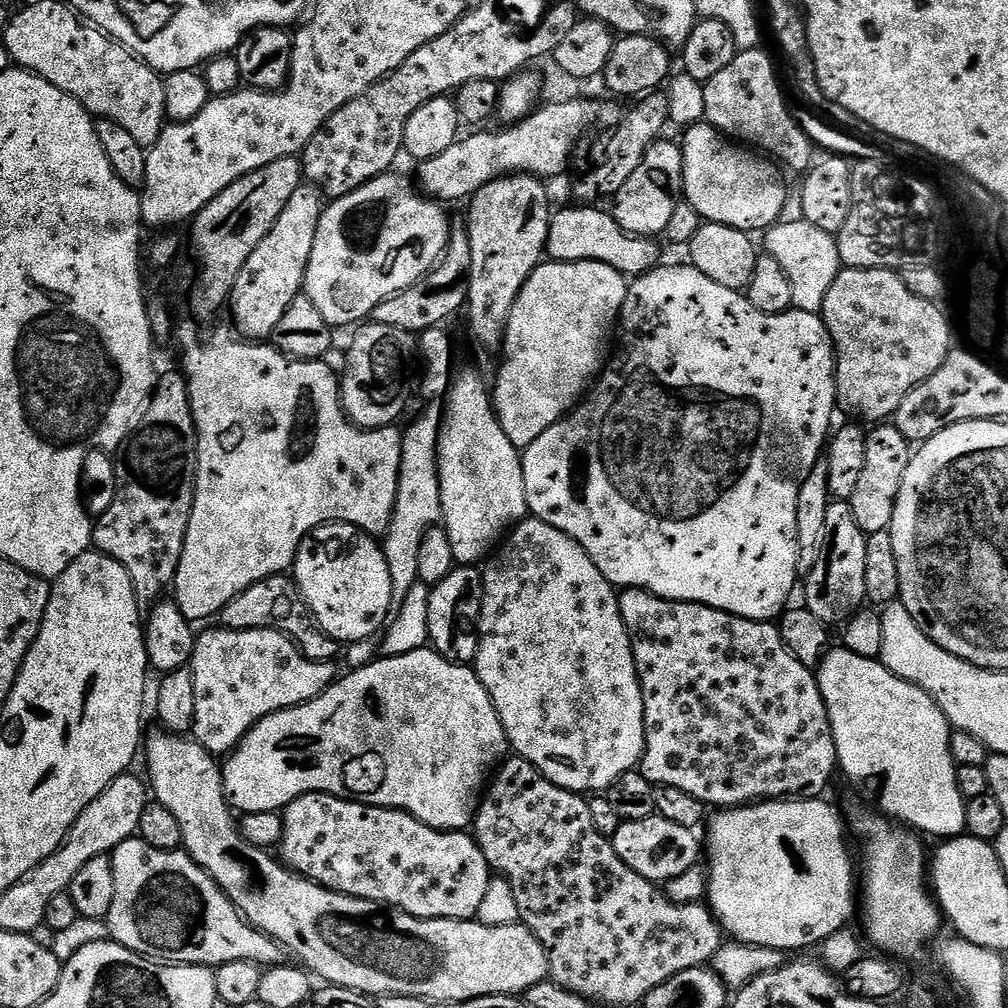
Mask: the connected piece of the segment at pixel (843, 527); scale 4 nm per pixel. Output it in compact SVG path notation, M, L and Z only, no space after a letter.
M838 500L829 503L828 509L826 510L826 542L822 542L822 554L818 558L818 566L814 566L814 570L808 577L803 581L802 592L804 588L804 600L803 603L811 610L814 614L814 618L822 618L822 622L829 626L843 625L847 620L855 614L855 612L861 611L866 604L866 542L868 541L867 535L858 526L858 522L854 522L854 510L852 509L851 503L846 500Z

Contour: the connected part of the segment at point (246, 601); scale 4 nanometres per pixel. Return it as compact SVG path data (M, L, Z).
M281 574L279 576L271 576L270 578L266 578L262 582L254 582L254 586L250 586L246 590L242 590L242 594L238 594L238 598L234 598L230 601L225 608L220 611L220 615L218 617L219 623L223 625L225 628L233 628L234 630L250 630L251 628L269 628L270 630L274 630L275 632L281 632L283 636L287 636L289 640L292 641L293 644L296 645L297 648L300 649L300 652L306 658L310 658L314 662L332 662L335 661L337 658L336 655L341 655L342 648L341 645L338 643L335 638L332 636L328 636L326 633L322 631L320 625L316 623L316 619L312 616L312 611L308 609L308 603L302 598L302 594L300 593L300 588L296 584L295 579L291 575L288 574Z

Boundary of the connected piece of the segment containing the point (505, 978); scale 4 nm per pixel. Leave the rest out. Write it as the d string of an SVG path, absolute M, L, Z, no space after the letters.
M154 728L154 731L152 731L149 736L147 733L145 737L144 755L145 754L148 758L148 776L146 775L146 780L150 785L151 795L154 797L155 803L166 806L166 810L170 810L170 814L174 814L174 819L178 821L178 826L182 830L183 851L192 857L194 863L208 871L210 878L214 878L214 882L219 888L231 898L232 905L239 910L240 915L243 916L249 924L254 925L256 929L266 933L270 938L277 940L280 947L287 950L291 955L293 952L293 954L297 956L295 959L299 961L313 977L319 978L319 976L321 976L324 982L327 982L329 985L338 988L348 988L352 992L361 993L369 998L413 996L414 998L422 998L429 1002L435 1002L435 1000L437 1000L440 1004L452 1004L452 1006L459 1006L463 1000L473 1000L474 998L482 998L483 996L520 996L521 994L527 994L534 986L543 984L549 979L548 955L544 952L542 942L538 942L538 938L534 938L534 934L525 924L486 926L475 918L471 920L423 920L417 916L406 914L400 908L379 904L373 900L354 898L341 892L332 892L328 888L323 888L321 884L314 883L313 880L299 876L297 872L285 866L275 855L269 854L265 849L255 848L255 846L245 838L244 833L240 831L237 817L234 815L234 809L232 805L228 803L227 794L224 793L224 773L222 771L221 761L202 747L194 738L185 738L177 733L167 732L161 728Z

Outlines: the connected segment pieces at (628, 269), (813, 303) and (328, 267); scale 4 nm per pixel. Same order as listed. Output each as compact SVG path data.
M575 206L564 208L553 215L548 223L548 246L546 256L552 262L602 262L618 270L625 278L643 276L661 263L660 248L655 239L635 236L624 232L612 216L611 211L600 206Z
M799 190L789 191L782 206L779 222L763 233L762 248L767 255L778 258L786 278L790 278L790 290L794 294L792 308L797 312L823 313L826 294L834 286L834 278L842 271L836 236L826 230L818 230L802 214L802 194Z
M392 175L374 177L343 199L333 199L320 216L318 234L314 234L312 262L306 266L304 275L303 295L314 302L317 310L322 310L322 318L328 320L333 330L367 321L378 302L397 296L412 288L417 280L424 279L448 249L450 223L440 216L441 205L431 198L416 200L417 185L408 184L404 176Z

